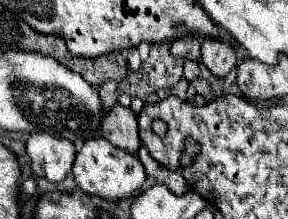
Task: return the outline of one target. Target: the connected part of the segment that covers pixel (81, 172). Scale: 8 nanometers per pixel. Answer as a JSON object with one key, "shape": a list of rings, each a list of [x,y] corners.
{"shape":[[[95,137],[95,139],[89,139],[83,143],[83,147],[77,151],[77,157],[73,163],[73,175],[75,175],[77,185],[85,193],[97,195],[97,197],[109,199],[109,201],[119,201],[119,199],[129,197],[135,189],[139,189],[145,183],[145,177],[147,177],[145,167],[137,155],[111,145],[103,137]]]}

